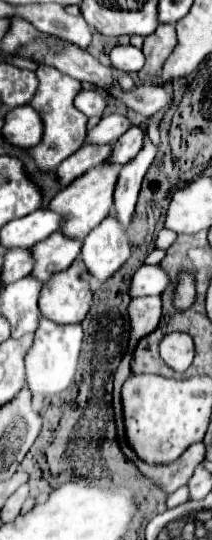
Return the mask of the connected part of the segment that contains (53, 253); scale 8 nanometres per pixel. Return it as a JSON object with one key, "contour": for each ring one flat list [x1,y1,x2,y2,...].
{"contour":[[51,233,51,237,39,241,31,247,33,269,31,277,37,281,47,281,53,273,67,269,81,253,81,241,69,239,65,235]]}

